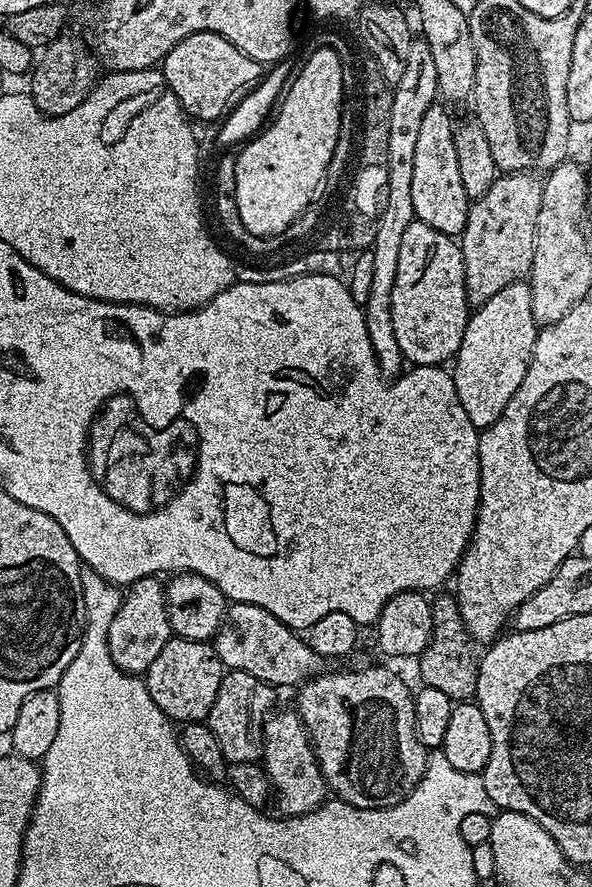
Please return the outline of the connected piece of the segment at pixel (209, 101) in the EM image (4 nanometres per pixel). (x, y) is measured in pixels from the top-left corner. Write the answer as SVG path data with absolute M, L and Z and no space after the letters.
M199 32L190 34L190 38L182 38L182 42L164 56L162 71L184 111L196 122L219 121L241 93L259 84L262 79L262 66L257 60L242 54L238 46L213 32Z

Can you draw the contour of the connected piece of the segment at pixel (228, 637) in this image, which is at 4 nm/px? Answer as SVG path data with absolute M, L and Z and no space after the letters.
M229 603L215 634L214 647L225 669L254 674L254 678L273 686L299 685L322 668L320 656L310 650L307 639L278 622L278 618L274 618L270 610L262 610L262 606Z

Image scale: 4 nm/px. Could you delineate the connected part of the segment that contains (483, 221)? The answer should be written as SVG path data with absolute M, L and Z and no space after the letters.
M527 172L497 175L494 186L482 198L471 201L466 226L458 237L469 305L484 304L498 290L523 281L531 273L538 210L542 206L542 184L536 179Z

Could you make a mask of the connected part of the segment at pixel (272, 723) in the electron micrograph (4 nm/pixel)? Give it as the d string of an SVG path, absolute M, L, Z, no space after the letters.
M276 710L265 720L262 767L274 793L274 804L276 800L285 817L304 816L324 803L329 795L324 775L312 749L312 742L308 739L308 731L305 730L300 715L295 710L288 712Z

